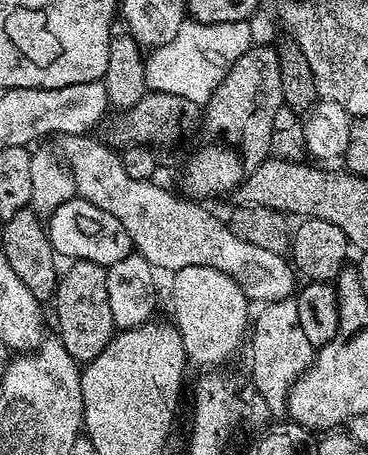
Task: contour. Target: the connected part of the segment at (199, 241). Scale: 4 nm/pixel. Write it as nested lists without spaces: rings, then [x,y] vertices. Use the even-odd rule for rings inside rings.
[[[66,136],[63,141],[63,160],[73,171],[77,197],[115,215],[127,229],[127,235],[131,235],[134,250],[145,257],[154,270],[215,267],[231,275],[253,303],[288,301],[294,296],[299,281],[294,266],[286,258],[285,262],[281,253],[266,251],[264,247],[239,239],[226,222],[224,225],[211,210],[201,206],[204,204],[185,195],[176,197],[156,185],[156,180],[133,179],[124,171],[120,156],[93,137]]]

